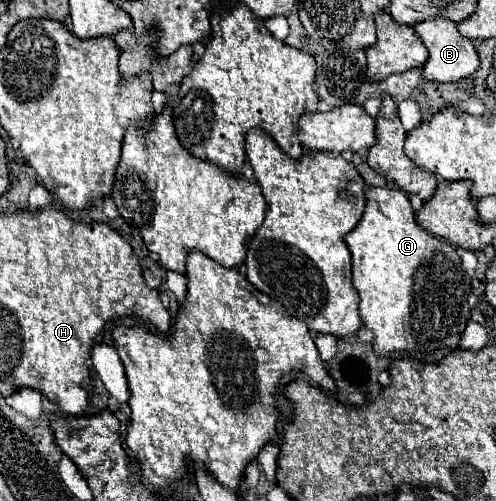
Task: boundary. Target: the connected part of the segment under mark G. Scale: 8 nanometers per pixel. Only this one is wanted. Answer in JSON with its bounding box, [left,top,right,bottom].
[345,189,471,361]

